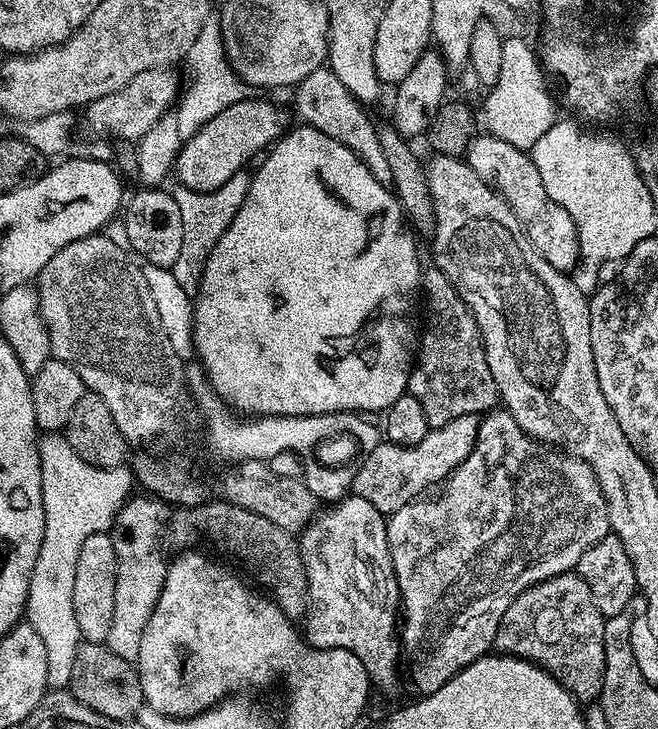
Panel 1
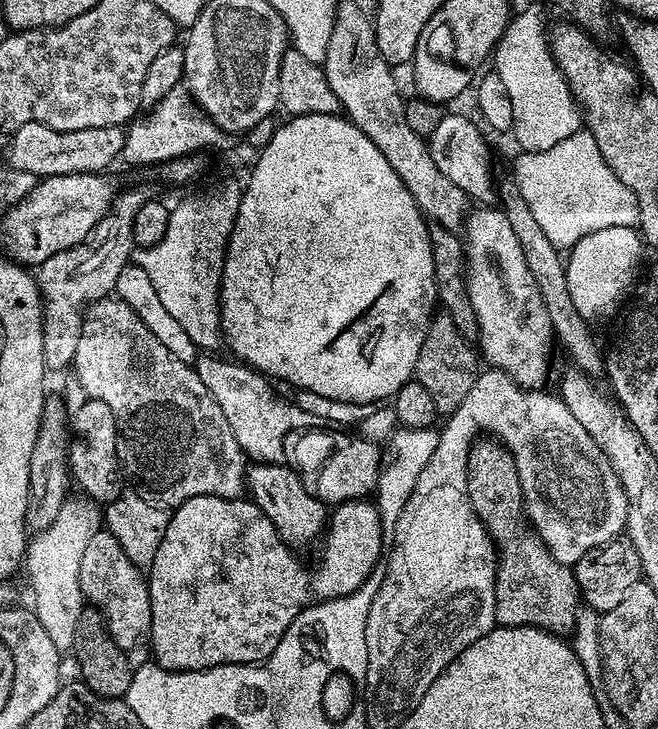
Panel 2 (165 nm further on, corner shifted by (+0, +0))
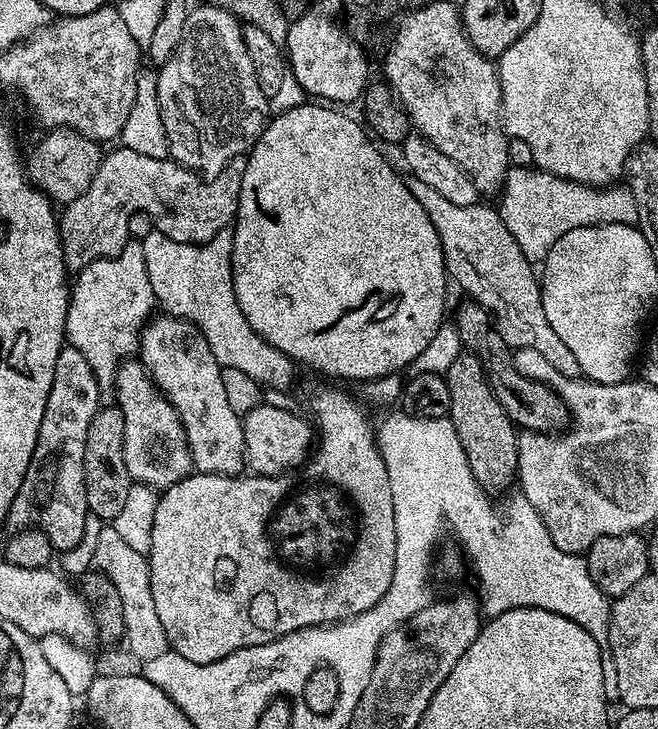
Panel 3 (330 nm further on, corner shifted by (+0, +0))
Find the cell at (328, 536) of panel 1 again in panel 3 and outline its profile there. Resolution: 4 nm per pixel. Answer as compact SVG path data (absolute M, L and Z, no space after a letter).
M167 314L157 315L140 333L138 359L148 371L152 381L156 383L156 387L164 393L164 397L172 403L180 416L188 439L188 449L192 452L193 469L205 476L241 475L246 468L242 416L239 411L236 413L232 409L232 400L228 397L227 386L224 385L225 373L214 358L214 354L210 354L210 346L206 338L202 338L200 331L189 320L180 320Z

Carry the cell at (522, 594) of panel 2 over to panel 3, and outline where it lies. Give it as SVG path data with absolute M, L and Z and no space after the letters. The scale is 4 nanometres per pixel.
M461 351L459 355L449 362L446 371L450 386L448 416L454 422L458 442L462 442L462 450L466 450L466 462L477 482L489 494L507 493L507 488L511 484L513 487L518 480L518 429L506 410L502 410L502 402L498 402L486 378L486 370L482 370L482 362L469 352Z

